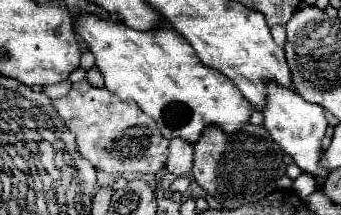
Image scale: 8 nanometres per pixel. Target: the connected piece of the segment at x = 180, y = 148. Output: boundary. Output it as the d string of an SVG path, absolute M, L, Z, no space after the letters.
M172 140L170 142L170 156L166 162L168 172L172 172L176 176L190 172L192 170L192 156L194 156L194 148L188 142Z

